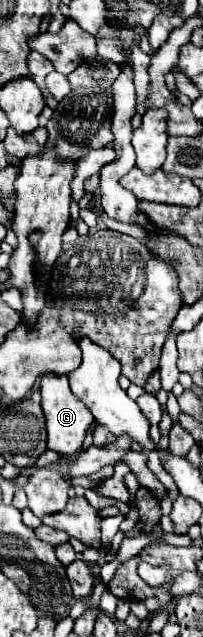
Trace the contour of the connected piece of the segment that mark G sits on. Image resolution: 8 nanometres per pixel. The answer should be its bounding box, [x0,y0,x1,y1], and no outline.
[40,375,94,455]

